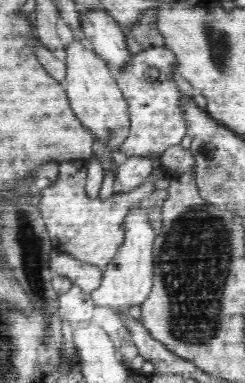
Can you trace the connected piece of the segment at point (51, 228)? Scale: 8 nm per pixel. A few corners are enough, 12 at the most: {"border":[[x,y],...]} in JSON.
{"border":[[86,161],[59,163],[38,209],[58,247],[105,264],[124,241],[134,204],[167,176],[155,167],[135,190],[85,191]]}

